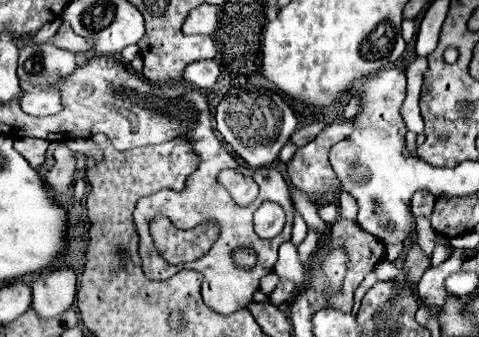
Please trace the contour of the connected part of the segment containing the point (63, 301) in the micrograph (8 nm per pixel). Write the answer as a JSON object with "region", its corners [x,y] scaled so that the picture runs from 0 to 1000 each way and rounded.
{"region":[[[144,783],[115,795],[111,807],[86,807],[65,849],[69,914],[86,944],[115,944],[157,890],[157,807]]]}

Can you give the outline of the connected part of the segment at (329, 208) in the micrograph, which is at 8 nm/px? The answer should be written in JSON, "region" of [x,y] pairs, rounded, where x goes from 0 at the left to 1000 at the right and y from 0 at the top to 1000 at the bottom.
{"region":[[[687,602],[666,620],[668,647],[683,665],[693,668],[704,653],[704,605]]]}

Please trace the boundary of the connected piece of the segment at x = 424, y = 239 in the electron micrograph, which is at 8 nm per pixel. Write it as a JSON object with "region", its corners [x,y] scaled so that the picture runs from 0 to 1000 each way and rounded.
{"region":[[[877,644],[868,650],[868,694],[871,718],[881,736],[881,742],[889,751],[889,745],[906,742],[908,736],[908,706],[912,700],[912,688],[902,677],[900,662],[894,650],[885,644]]]}

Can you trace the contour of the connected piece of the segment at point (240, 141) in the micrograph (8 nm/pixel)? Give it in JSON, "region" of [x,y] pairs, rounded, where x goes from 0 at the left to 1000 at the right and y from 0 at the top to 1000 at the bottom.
{"region":[[[482,261],[453,315],[453,386],[528,499],[562,493],[582,463],[582,445],[595,433],[616,380],[620,350],[603,309],[578,273],[557,261]]]}

